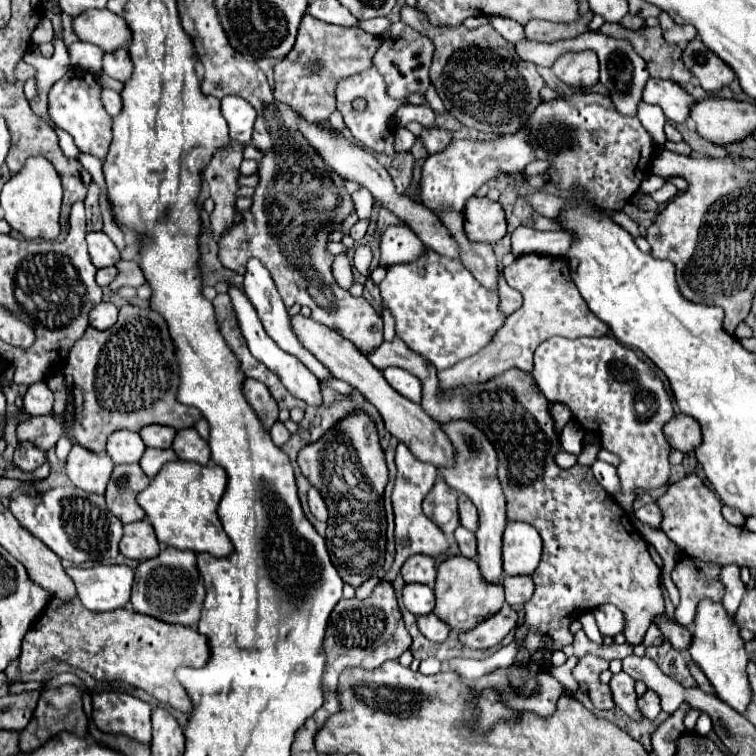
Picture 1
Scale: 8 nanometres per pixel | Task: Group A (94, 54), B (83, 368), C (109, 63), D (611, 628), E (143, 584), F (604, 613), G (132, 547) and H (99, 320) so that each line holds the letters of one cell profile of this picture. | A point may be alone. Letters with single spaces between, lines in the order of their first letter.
A
B
C
D F
E
G
H

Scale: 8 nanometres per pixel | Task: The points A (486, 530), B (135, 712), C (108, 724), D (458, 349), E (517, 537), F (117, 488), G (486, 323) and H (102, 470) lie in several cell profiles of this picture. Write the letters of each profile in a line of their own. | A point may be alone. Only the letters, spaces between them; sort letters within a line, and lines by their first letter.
A
B C
D G
E
F
H

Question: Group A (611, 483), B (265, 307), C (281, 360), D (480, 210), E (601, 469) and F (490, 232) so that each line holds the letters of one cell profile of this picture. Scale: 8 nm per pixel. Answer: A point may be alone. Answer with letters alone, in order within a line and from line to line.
A E
B
C
D F

